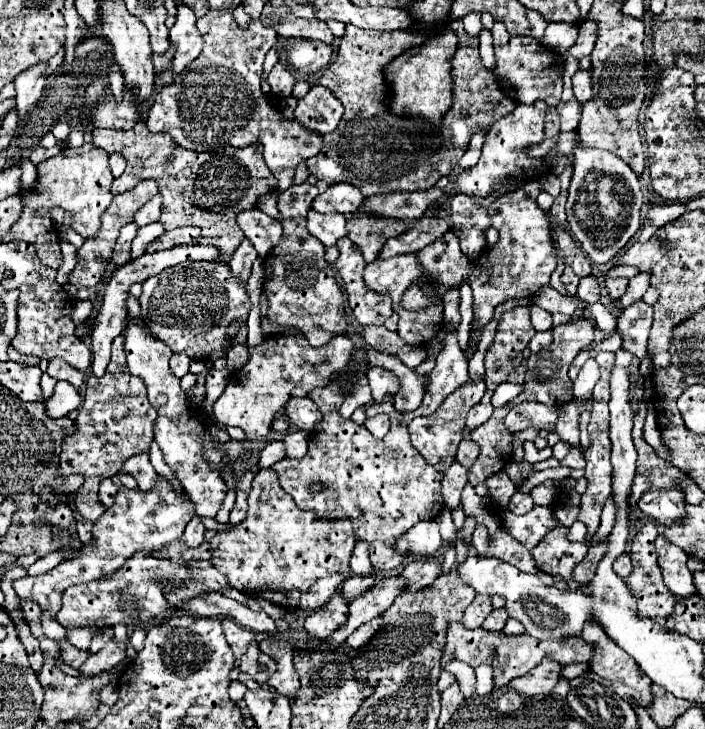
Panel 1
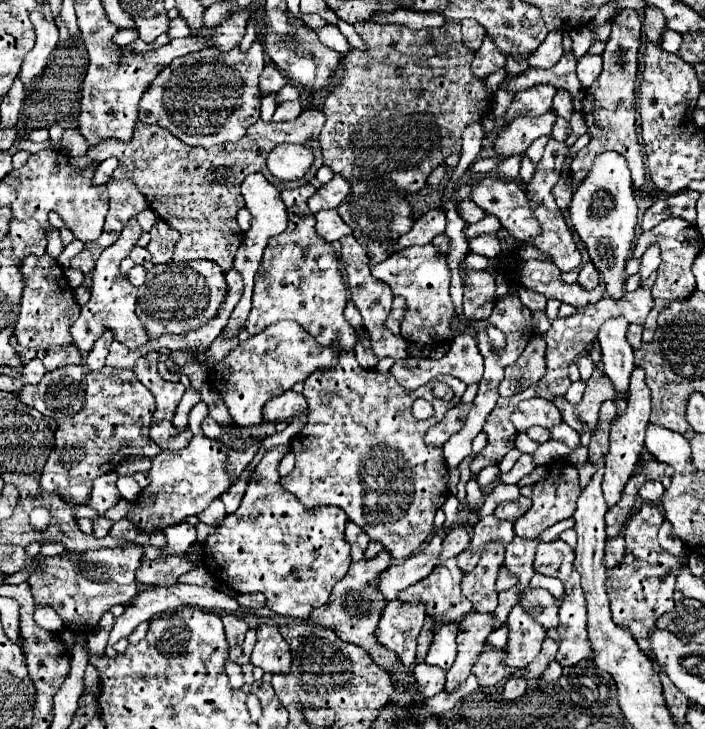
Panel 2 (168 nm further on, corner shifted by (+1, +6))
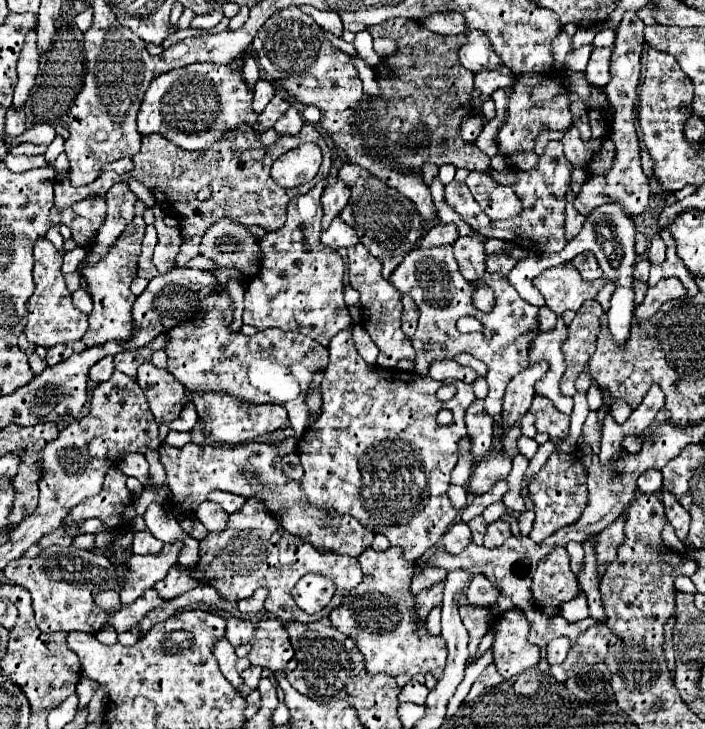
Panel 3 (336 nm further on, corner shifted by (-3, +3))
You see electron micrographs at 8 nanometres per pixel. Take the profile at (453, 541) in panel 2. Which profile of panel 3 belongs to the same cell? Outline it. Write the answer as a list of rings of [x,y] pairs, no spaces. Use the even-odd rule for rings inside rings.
[[[475,517],[475,519],[469,521],[467,525],[469,525],[469,529],[471,529],[471,541],[473,541],[475,545],[483,545],[483,535],[485,535],[485,529],[487,529],[487,525],[483,523],[483,519],[481,519],[481,517]]]

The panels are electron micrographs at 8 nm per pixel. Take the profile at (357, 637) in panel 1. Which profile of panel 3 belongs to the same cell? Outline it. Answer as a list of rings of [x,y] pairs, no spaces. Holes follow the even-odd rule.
[[[443,583],[423,589],[419,595],[415,595],[415,615],[417,615],[419,623],[425,621],[425,617],[429,615],[429,611],[433,607],[439,607],[441,597],[443,597]]]

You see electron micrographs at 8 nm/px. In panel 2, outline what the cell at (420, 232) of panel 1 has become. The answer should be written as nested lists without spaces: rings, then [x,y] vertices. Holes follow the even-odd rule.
[[[431,210],[425,216],[421,216],[419,220],[415,220],[411,232],[407,232],[405,236],[399,238],[397,242],[397,250],[407,248],[407,246],[423,246],[429,244],[435,236],[443,234],[447,222],[445,222],[445,212],[443,210]]]

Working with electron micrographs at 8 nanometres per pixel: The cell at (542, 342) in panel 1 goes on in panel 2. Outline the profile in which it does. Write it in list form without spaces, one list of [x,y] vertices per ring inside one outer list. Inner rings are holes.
[[[533,336],[519,360],[505,368],[505,378],[499,384],[499,394],[513,396],[523,392],[525,388],[533,386],[545,374],[545,370],[545,340]]]

